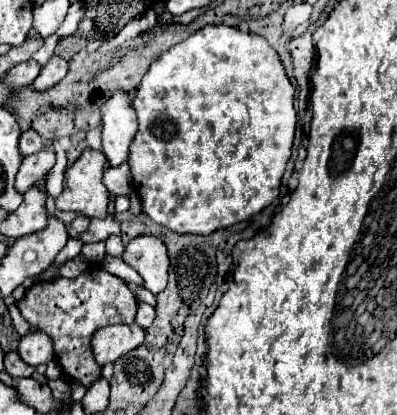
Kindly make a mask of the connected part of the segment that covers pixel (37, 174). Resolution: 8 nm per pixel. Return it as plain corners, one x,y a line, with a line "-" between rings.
52,143
48,147
44,147
42,151
24,157
18,177
16,177
16,189
20,193
26,193
26,189
30,189
38,179
42,179
50,173
54,163
56,163
56,151
54,151

